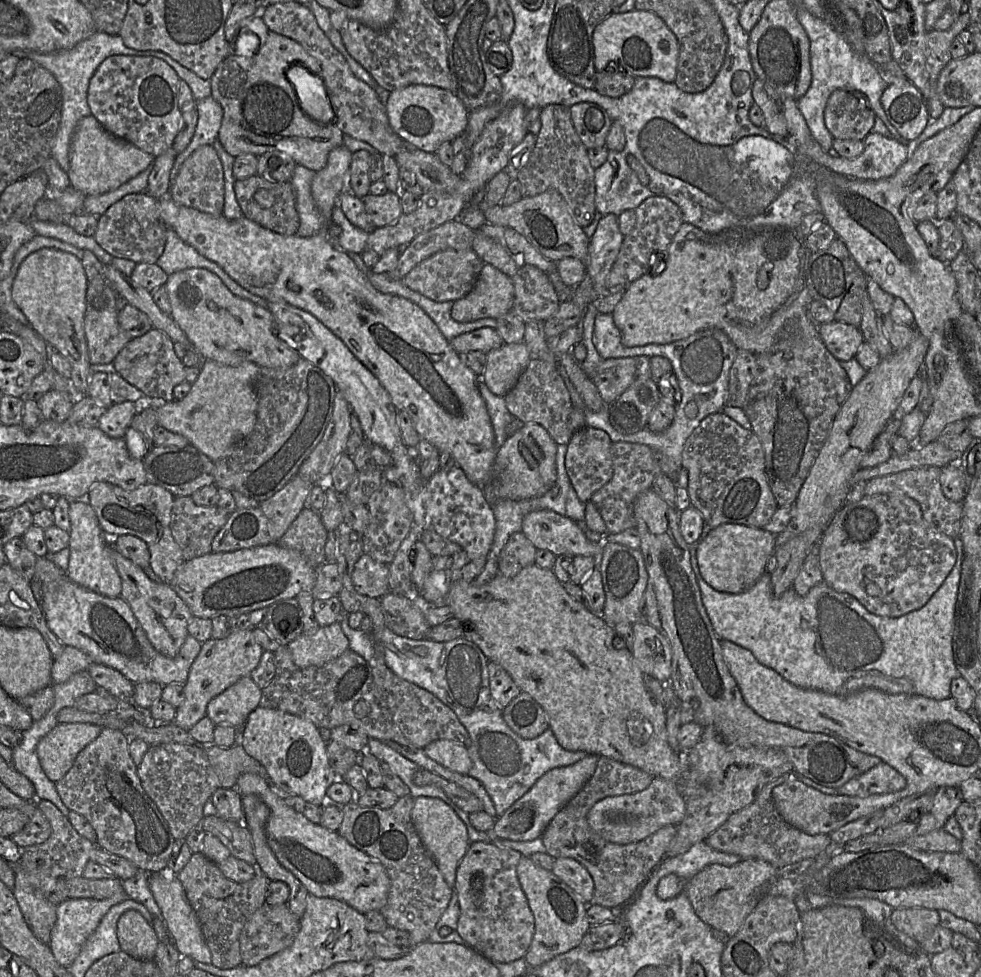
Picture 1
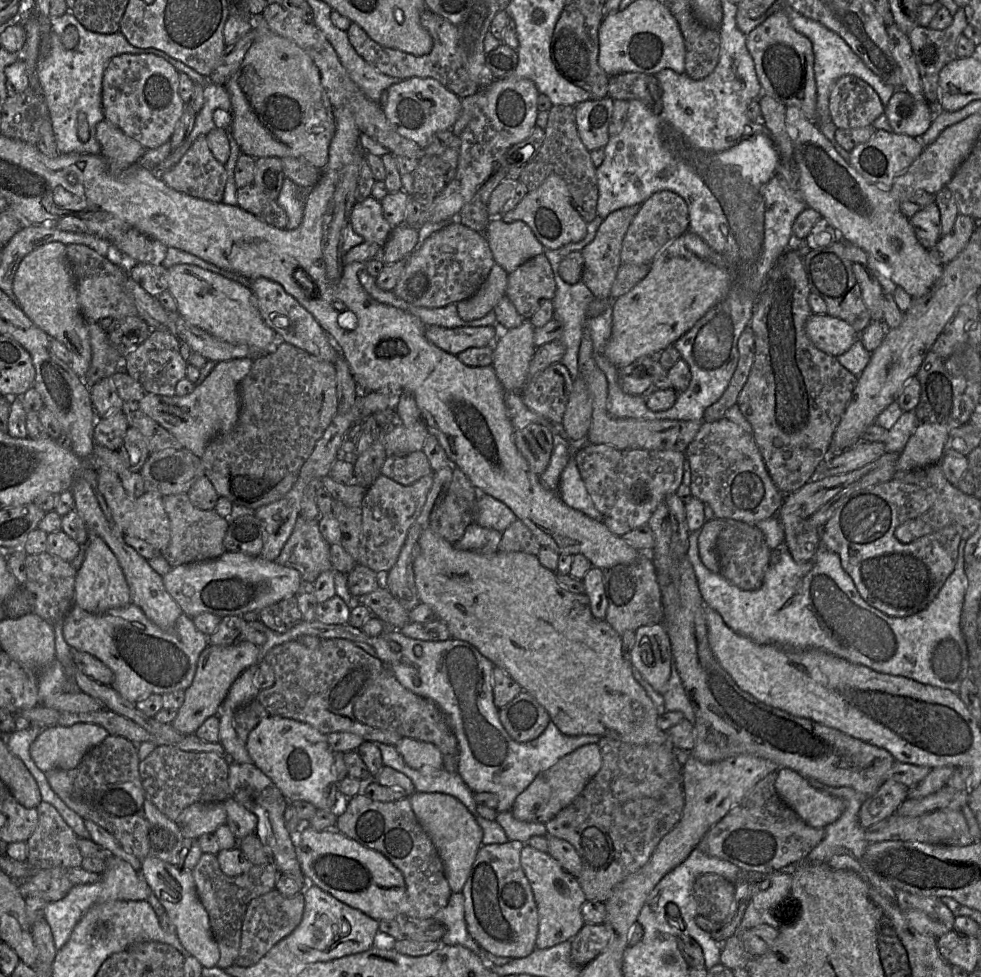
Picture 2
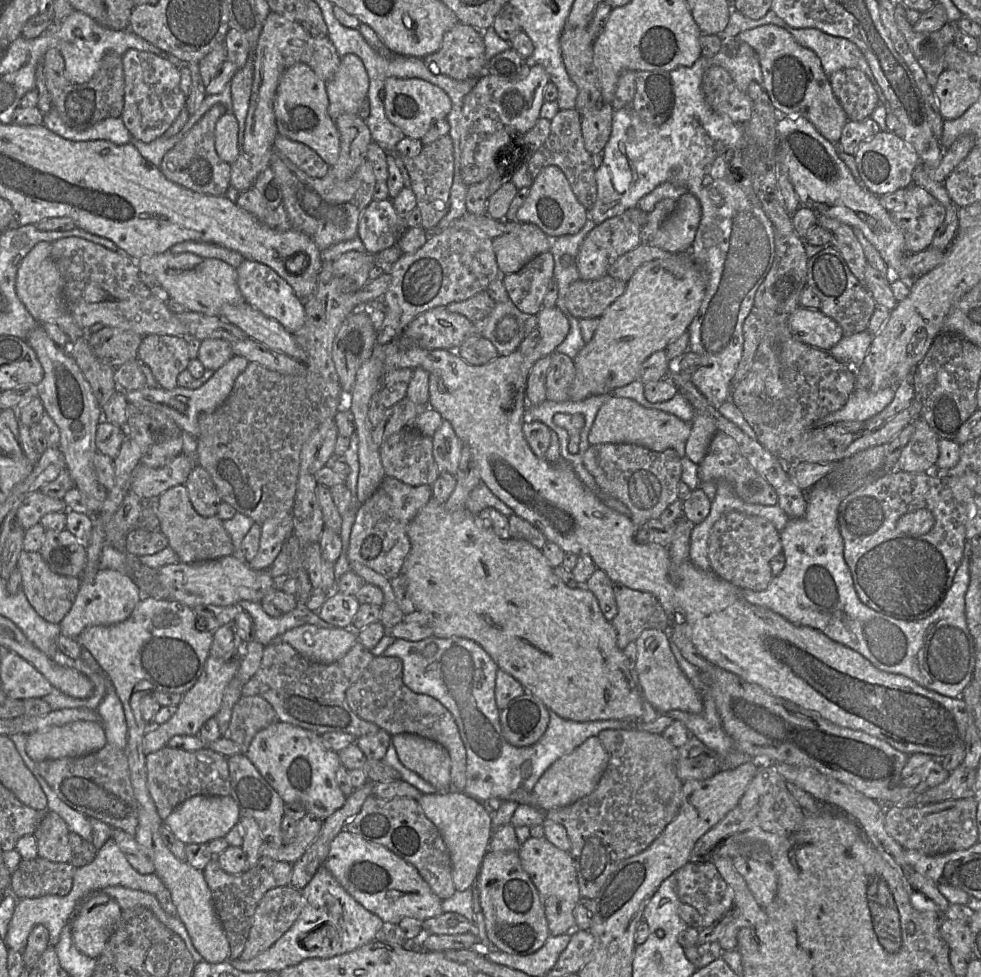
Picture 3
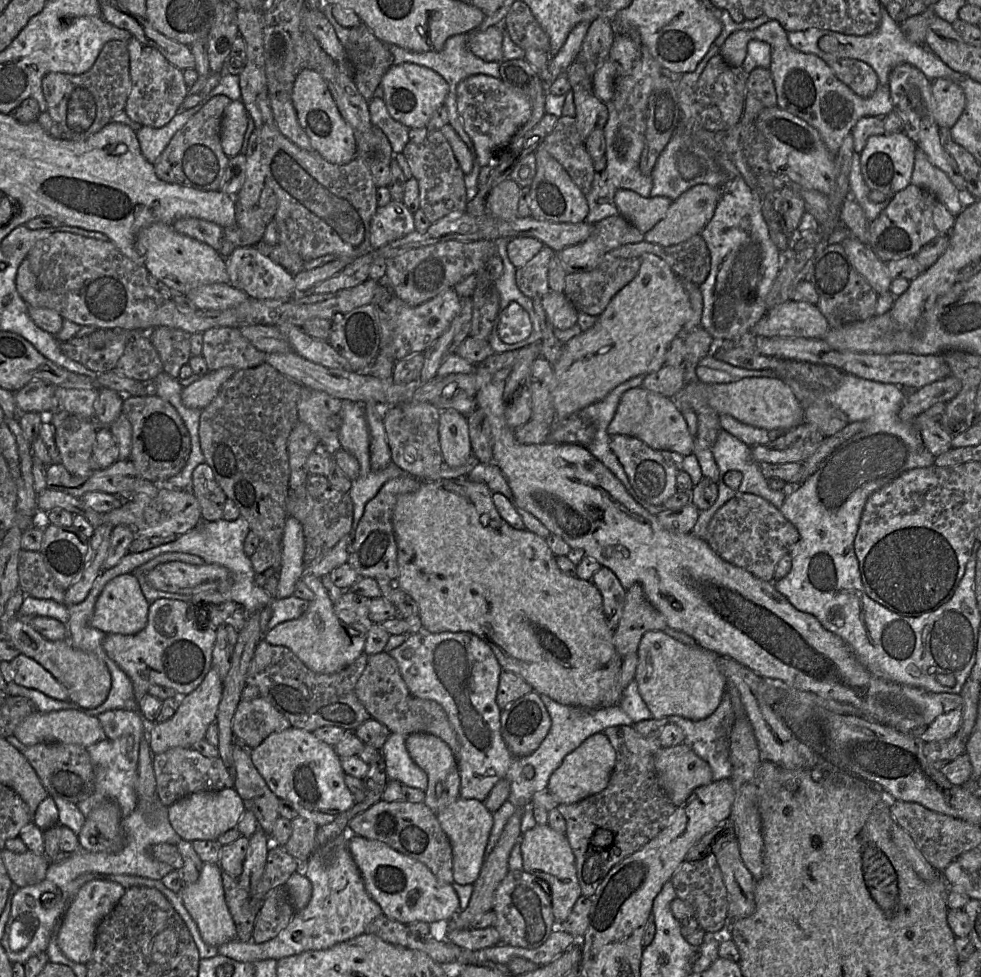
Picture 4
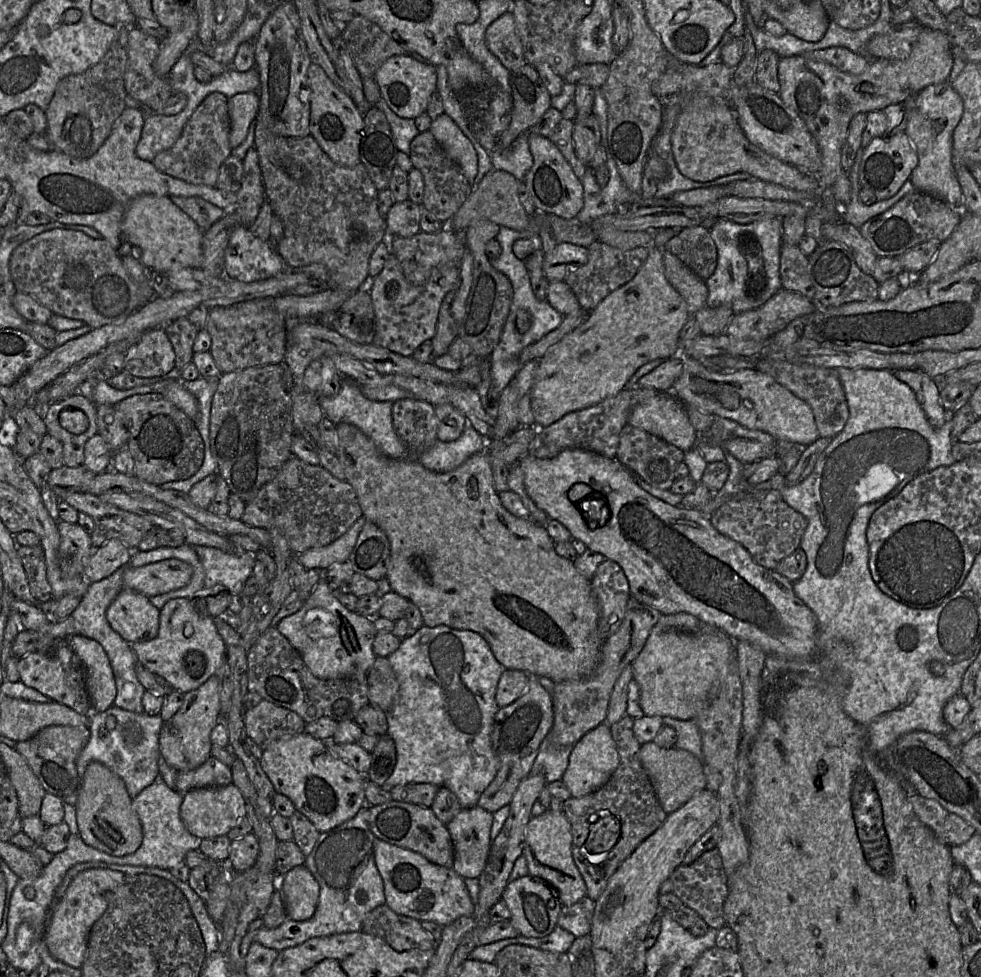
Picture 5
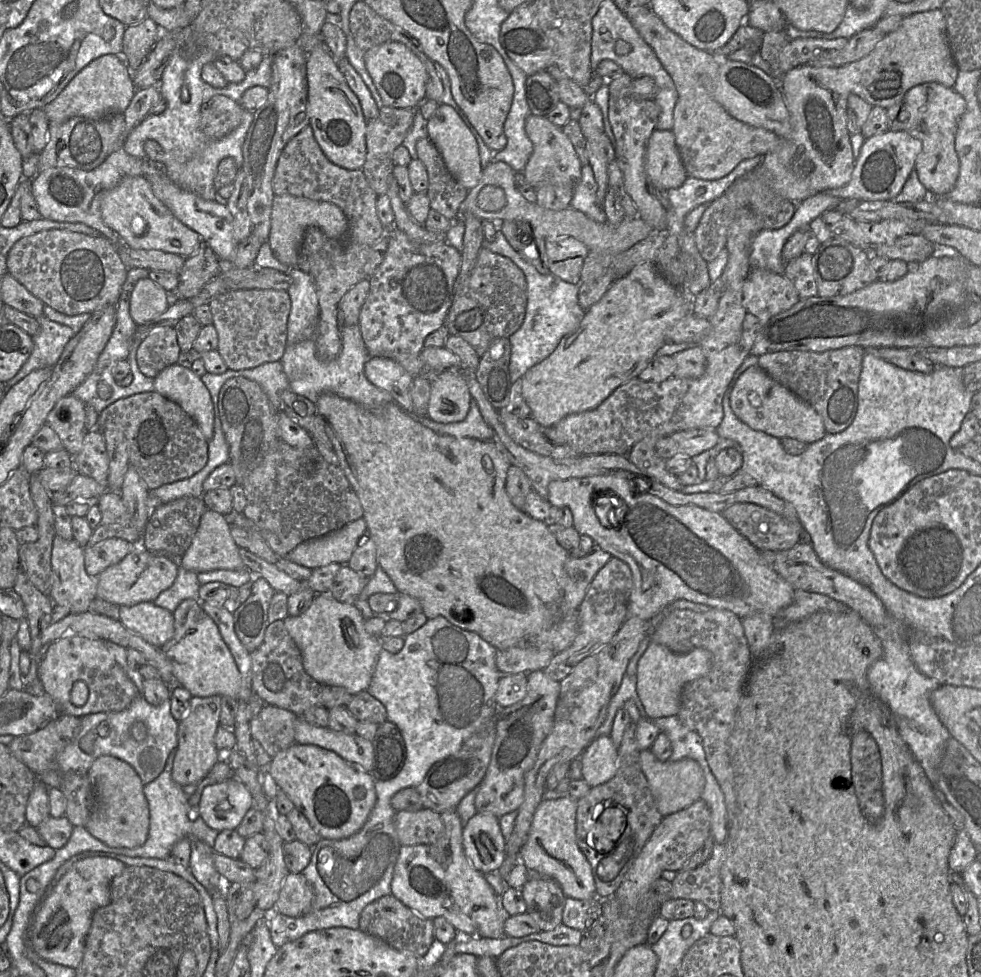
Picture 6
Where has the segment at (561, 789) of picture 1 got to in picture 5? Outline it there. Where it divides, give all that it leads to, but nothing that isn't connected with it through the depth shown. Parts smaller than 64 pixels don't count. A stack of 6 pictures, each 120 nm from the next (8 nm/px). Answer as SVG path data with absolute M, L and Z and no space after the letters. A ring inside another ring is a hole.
M606 723L598 725L586 733L574 745L569 755L569 763L561 781L571 793L571 797L579 798L595 792L604 786L619 765L619 754L612 738L610 727Z

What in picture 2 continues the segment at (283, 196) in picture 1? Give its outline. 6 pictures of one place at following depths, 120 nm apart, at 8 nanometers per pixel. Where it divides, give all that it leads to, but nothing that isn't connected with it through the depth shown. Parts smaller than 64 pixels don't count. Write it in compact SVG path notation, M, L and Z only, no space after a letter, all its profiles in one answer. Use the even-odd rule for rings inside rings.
M254 183L238 188L237 205L268 225L285 229L288 218L276 200L268 198Z

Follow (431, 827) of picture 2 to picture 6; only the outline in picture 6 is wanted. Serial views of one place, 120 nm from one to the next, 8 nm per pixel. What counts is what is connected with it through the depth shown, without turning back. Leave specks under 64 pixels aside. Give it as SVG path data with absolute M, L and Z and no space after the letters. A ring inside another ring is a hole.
M476 813L463 826L462 837L465 855L477 871L488 874L503 865L506 840L495 815Z

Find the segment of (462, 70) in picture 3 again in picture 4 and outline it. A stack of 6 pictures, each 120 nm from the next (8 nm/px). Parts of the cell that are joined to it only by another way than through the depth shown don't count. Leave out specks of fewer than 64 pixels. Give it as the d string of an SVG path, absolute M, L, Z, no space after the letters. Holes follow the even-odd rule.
M502 25L490 26L484 31L470 32L469 50L486 62L502 62L502 43L505 28Z

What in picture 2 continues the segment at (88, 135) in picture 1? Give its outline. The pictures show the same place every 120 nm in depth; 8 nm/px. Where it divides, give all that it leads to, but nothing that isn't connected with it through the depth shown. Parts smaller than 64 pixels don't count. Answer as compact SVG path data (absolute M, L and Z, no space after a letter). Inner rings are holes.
M106 120L96 125L95 136L100 145L100 154L106 160L111 173L119 173L136 164L146 150Z

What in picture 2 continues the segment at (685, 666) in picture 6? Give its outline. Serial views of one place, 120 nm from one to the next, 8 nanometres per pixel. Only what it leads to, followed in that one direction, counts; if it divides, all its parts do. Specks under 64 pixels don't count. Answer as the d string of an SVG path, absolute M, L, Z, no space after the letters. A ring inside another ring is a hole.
M663 624L645 625L635 631L631 665L652 688L664 695L671 676L672 649Z

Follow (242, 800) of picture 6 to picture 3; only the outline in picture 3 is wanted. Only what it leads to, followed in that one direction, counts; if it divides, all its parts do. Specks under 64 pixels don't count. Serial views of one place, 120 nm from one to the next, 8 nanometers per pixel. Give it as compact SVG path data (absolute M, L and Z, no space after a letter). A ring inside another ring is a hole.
M193 796L164 819L164 824L183 843L208 843L213 839L225 837L230 829L239 822L241 813L238 805L228 796Z

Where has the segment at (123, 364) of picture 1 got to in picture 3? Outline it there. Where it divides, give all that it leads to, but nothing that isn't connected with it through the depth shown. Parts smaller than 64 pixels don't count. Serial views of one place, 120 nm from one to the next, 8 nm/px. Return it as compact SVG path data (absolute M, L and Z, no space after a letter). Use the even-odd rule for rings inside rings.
M163 334L144 336L137 359L150 369L159 387L172 390L178 386L178 375L190 362L187 339Z

